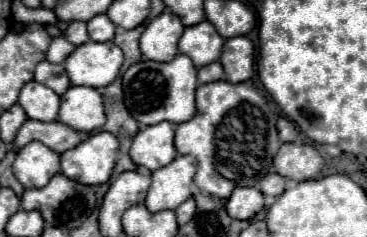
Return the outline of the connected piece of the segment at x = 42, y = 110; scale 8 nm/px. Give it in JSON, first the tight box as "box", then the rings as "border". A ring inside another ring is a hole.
{"box":[19,80,59,122],"border":[[[31,80],[23,86],[19,94],[19,104],[25,108],[27,116],[31,120],[41,122],[53,122],[59,114],[59,94],[55,94],[51,88]]]}

